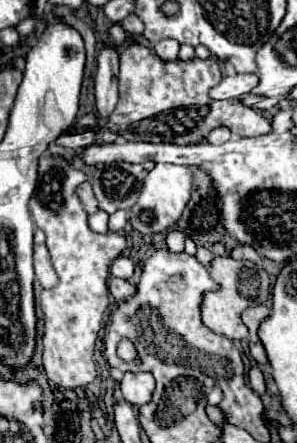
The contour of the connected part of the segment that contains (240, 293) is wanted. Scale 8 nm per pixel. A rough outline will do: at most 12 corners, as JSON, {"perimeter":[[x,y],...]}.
{"perimeter":[[229,256],[209,268],[221,286],[201,304],[215,334],[245,340],[241,312],[269,300],[269,274]]}

